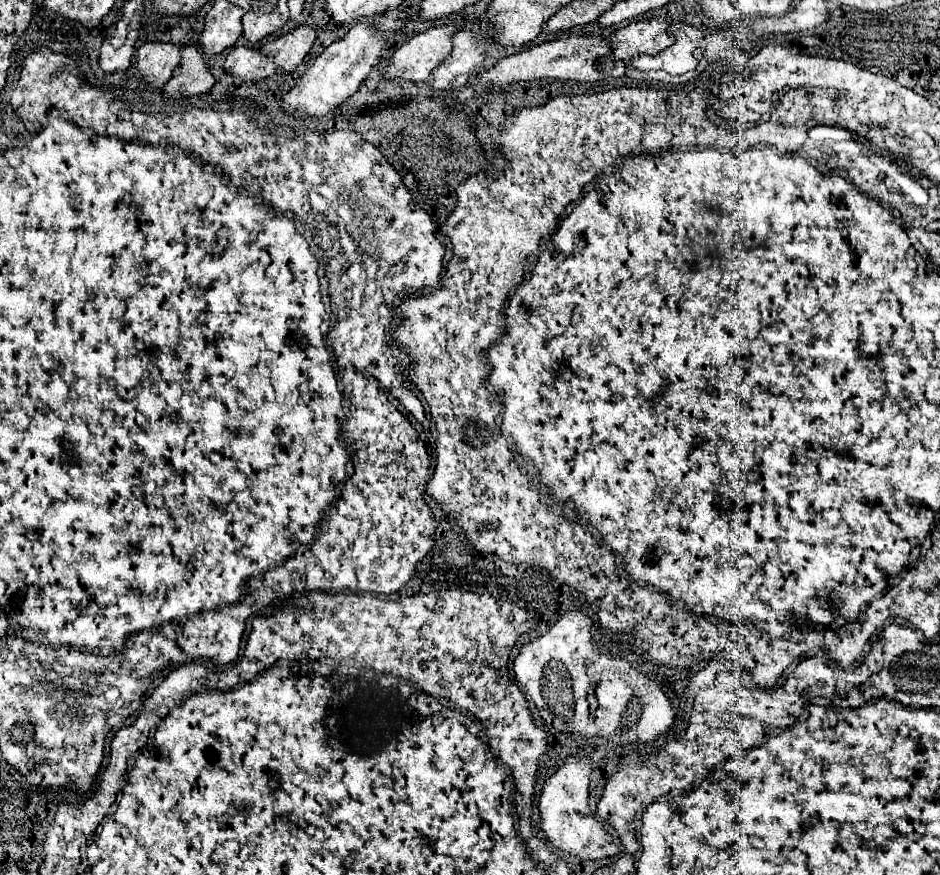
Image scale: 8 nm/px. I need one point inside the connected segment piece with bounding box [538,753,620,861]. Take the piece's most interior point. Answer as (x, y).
(565, 820)

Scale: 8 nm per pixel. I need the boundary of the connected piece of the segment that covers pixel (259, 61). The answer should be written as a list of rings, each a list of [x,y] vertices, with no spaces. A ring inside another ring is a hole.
[[[244,45],[232,47],[226,59],[228,61],[224,63],[224,71],[244,81],[260,81],[264,77],[270,77],[276,71],[272,59],[262,57],[258,49],[248,49]]]

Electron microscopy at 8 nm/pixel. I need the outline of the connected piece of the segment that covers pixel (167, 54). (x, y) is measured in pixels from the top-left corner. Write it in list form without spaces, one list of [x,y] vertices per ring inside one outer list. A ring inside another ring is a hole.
[[[146,43],[136,51],[136,71],[152,89],[162,89],[180,65],[180,47],[172,43]]]

